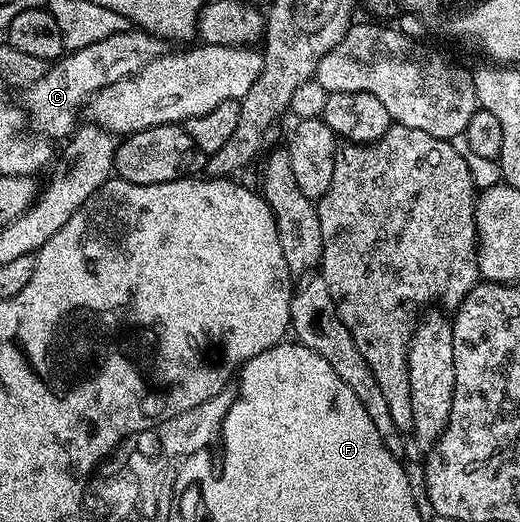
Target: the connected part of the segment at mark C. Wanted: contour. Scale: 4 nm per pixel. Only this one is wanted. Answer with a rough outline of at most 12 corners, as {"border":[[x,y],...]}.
{"border":[[141,29],[66,51],[25,88],[29,126],[51,141],[93,95],[167,54]]}

